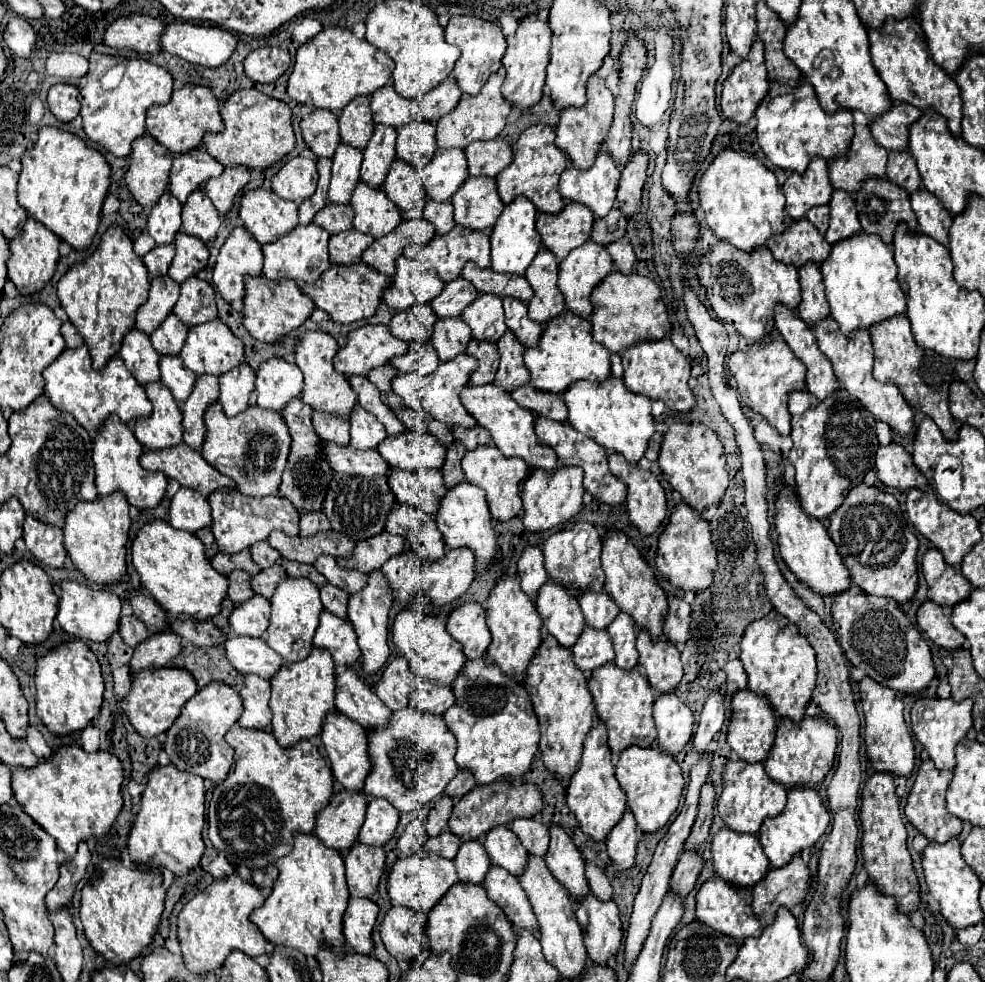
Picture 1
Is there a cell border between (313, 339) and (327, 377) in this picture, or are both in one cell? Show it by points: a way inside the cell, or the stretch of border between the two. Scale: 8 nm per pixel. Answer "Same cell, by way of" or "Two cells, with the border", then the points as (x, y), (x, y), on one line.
Same cell, by way of (325, 378)

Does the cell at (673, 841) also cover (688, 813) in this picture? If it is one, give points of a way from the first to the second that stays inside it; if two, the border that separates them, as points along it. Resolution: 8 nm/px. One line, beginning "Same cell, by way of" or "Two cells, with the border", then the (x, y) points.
Same cell, by way of (685, 828)

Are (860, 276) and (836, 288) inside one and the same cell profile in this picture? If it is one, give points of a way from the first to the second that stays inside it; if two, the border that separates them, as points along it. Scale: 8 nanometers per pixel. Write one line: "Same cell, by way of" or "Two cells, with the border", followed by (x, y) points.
Same cell, by way of (837, 287)

